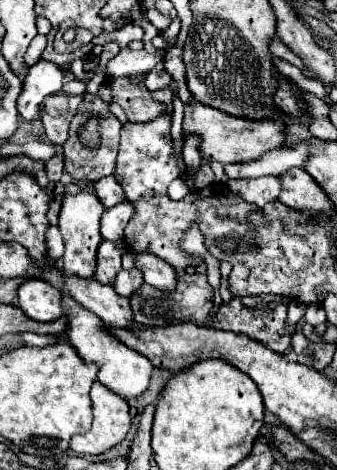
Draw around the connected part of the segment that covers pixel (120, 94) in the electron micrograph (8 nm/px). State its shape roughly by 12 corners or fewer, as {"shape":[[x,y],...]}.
{"shape":[[109,78],[113,102],[129,122],[149,122],[163,112],[145,84]]}

